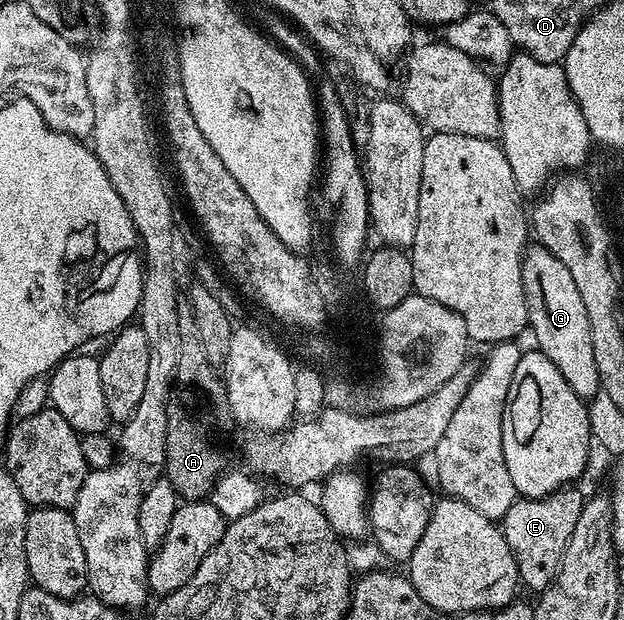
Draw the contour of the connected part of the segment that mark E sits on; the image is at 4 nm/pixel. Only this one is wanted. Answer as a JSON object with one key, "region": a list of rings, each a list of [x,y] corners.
{"region":[[[568,486],[547,496],[516,498],[502,518],[503,537],[509,542],[509,550],[513,550],[522,587],[532,588],[532,593],[544,592],[559,572],[569,538],[573,538],[573,526],[577,526],[577,518],[581,518],[583,509],[585,496],[577,489]]]}

